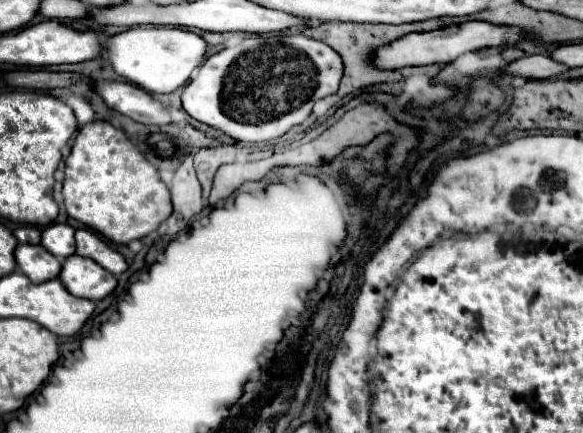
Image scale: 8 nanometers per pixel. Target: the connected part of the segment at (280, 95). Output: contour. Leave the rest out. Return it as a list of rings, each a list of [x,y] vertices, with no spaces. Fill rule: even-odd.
[[[256,34],[210,56],[198,78],[184,86],[182,106],[192,118],[220,128],[236,140],[266,142],[302,124],[316,100],[334,94],[342,68],[342,60],[332,48],[304,34]]]

